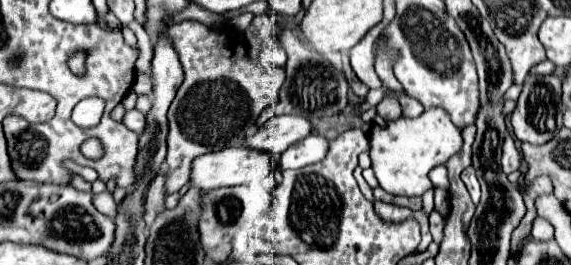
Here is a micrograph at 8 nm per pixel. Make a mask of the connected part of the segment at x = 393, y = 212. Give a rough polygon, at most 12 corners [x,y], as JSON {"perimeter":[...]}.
{"perimeter":[[374,202],[378,215],[389,222],[400,222],[406,207]]}

